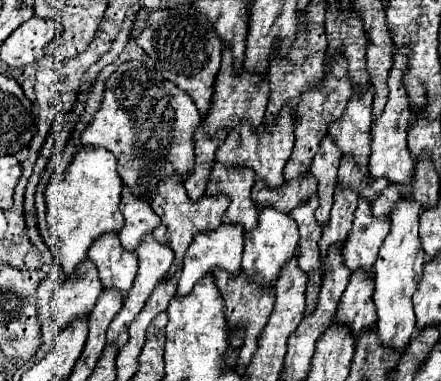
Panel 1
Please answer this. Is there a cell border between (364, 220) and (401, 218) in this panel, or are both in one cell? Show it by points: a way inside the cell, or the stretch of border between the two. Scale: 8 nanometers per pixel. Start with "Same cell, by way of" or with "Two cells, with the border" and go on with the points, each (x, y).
Two cells, with the border (373, 274), (379, 248), (390, 230), (390, 218), (388, 216)

